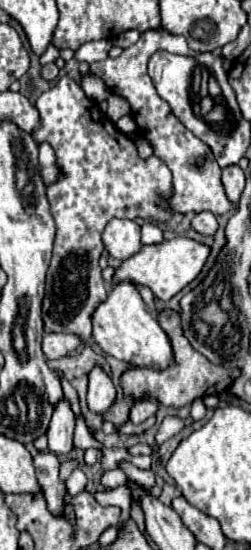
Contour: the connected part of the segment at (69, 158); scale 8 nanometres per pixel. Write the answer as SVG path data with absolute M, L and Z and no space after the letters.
M69 76L43 92L35 108L41 114L41 126L33 138L53 146L63 172L55 184L47 186L57 236L43 298L43 328L47 334L77 334L85 342L93 332L93 310L107 298L99 266L101 234L107 222L113 218L169 220L171 214L157 206L157 196L169 196L171 174L155 156L141 160L133 140L121 134L111 120L105 120L97 102L87 98Z

